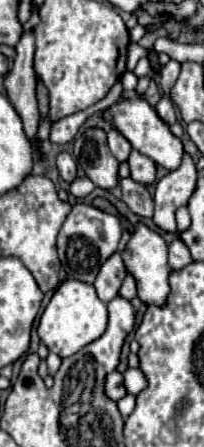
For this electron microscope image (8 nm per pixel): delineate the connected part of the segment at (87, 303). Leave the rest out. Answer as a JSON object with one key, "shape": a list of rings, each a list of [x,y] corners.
{"shape":[[[63,280],[59,288],[55,290],[53,298],[49,300],[41,320],[39,320],[39,338],[49,348],[49,352],[55,352],[61,358],[73,356],[83,346],[97,340],[107,328],[107,306],[99,300],[93,284],[85,284],[79,280]]]}

